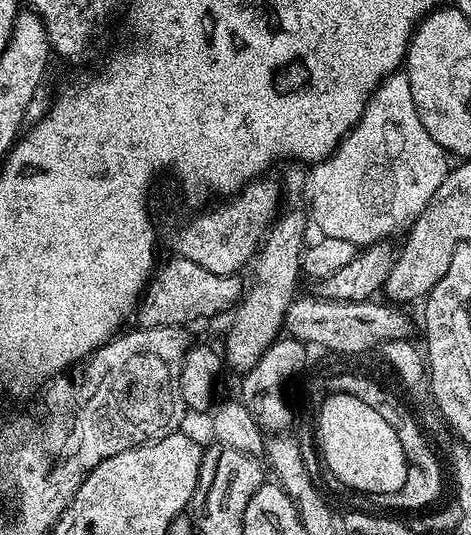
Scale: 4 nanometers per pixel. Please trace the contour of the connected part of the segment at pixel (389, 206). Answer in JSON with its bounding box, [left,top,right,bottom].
[307,73,451,245]

